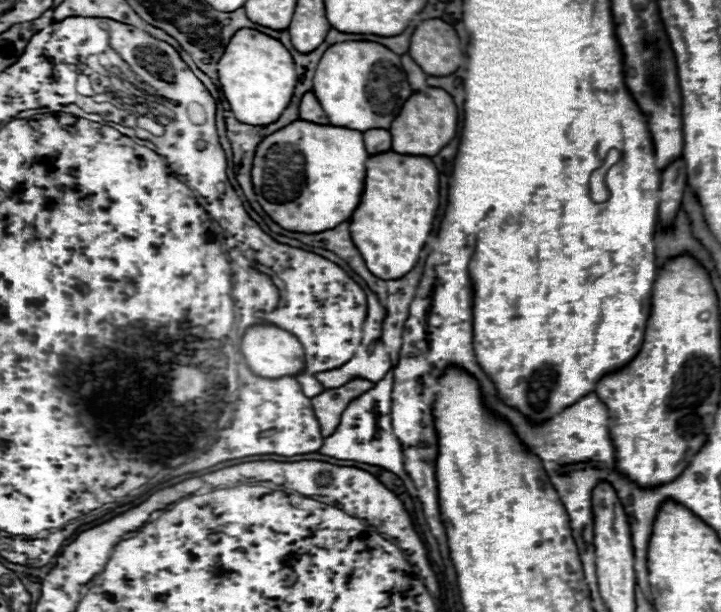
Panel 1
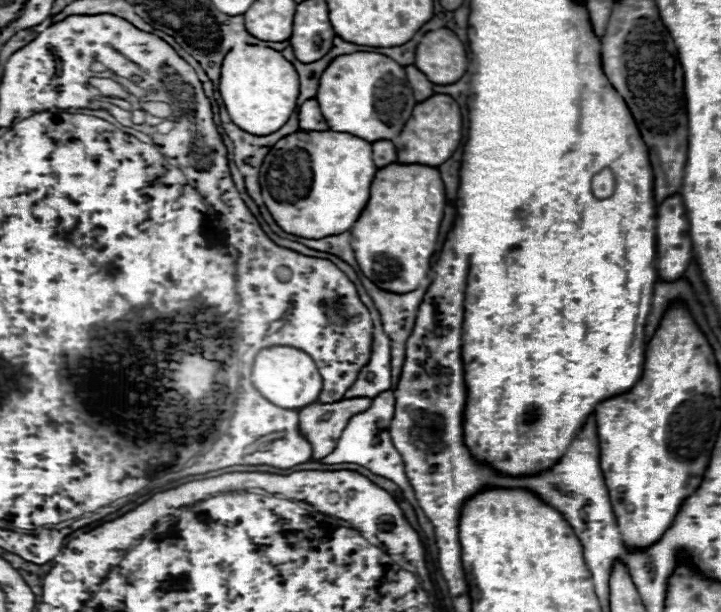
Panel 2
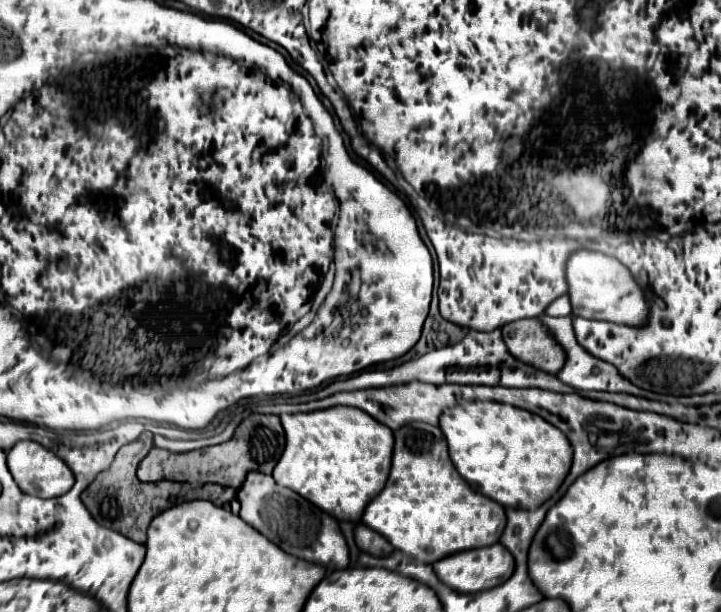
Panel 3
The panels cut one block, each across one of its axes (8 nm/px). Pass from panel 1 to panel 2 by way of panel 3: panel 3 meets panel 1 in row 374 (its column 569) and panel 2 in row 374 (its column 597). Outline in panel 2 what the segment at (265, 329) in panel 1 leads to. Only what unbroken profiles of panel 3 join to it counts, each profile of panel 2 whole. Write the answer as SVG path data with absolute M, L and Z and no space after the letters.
M272 346L262 348L256 354L252 364L252 384L264 398L282 408L304 408L318 400L322 378L312 358L308 358L308 354L304 354L302 350L296 350L292 346Z

